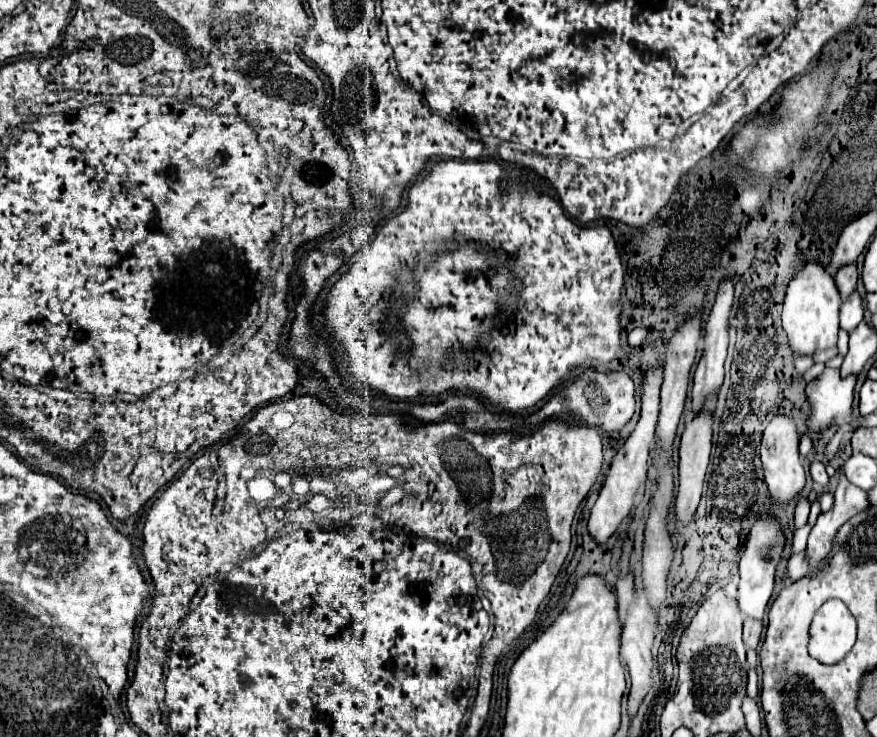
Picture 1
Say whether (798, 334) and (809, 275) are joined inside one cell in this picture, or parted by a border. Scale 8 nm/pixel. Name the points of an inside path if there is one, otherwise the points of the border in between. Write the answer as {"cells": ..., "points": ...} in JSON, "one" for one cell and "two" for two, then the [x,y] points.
{"cells":"one","points":[[797,304]]}

